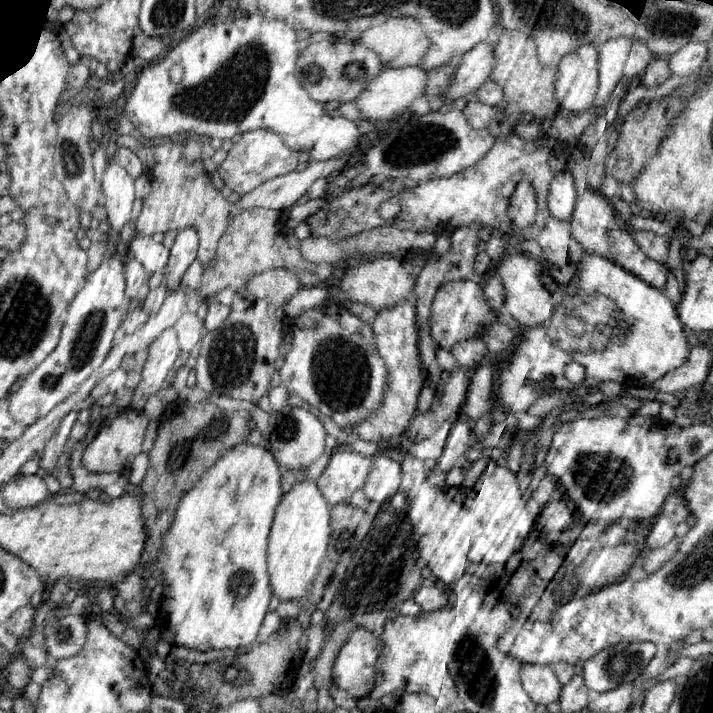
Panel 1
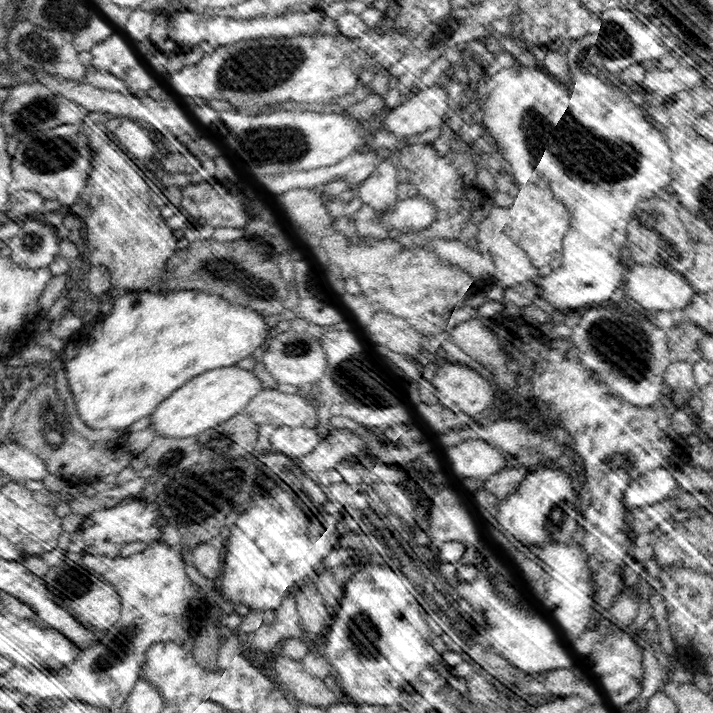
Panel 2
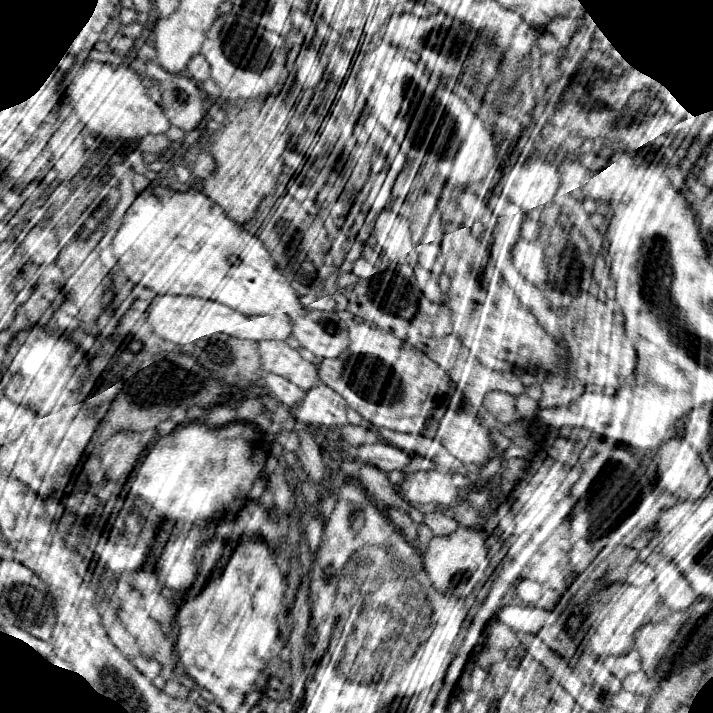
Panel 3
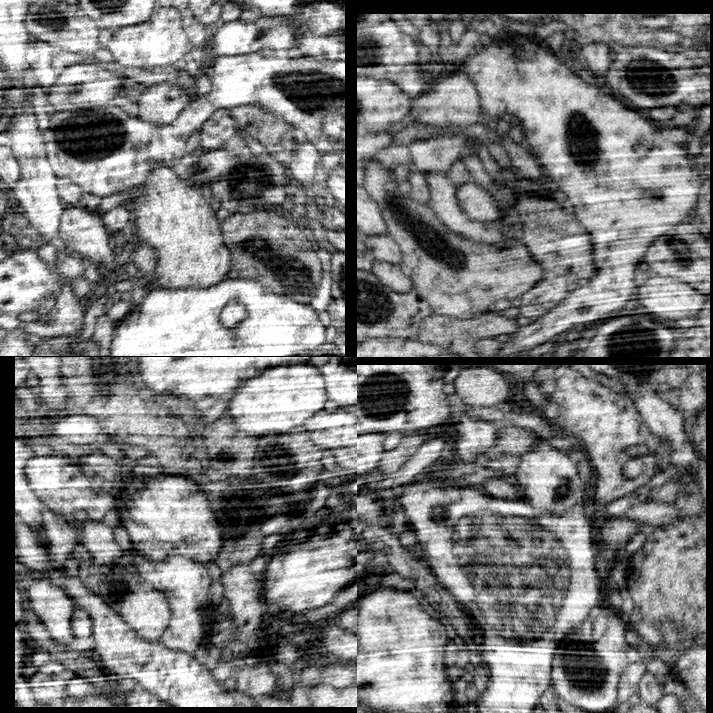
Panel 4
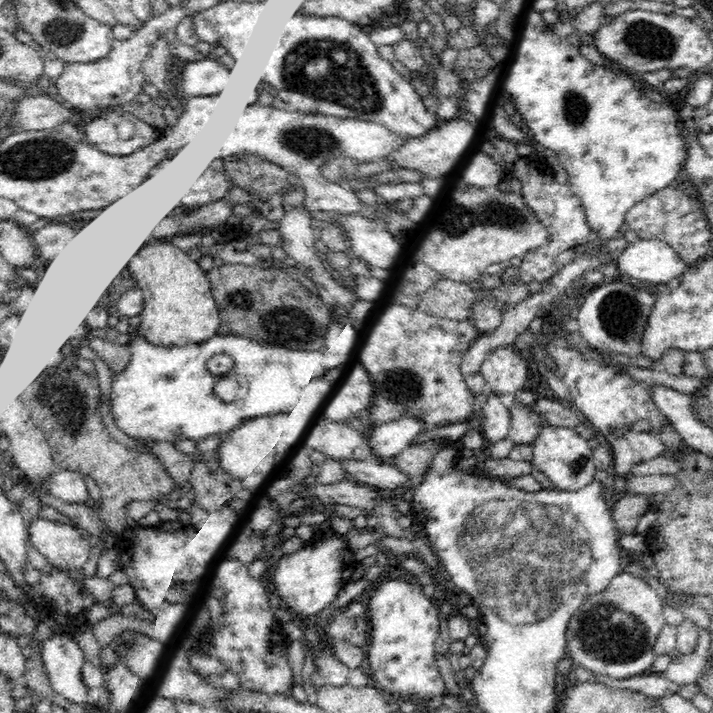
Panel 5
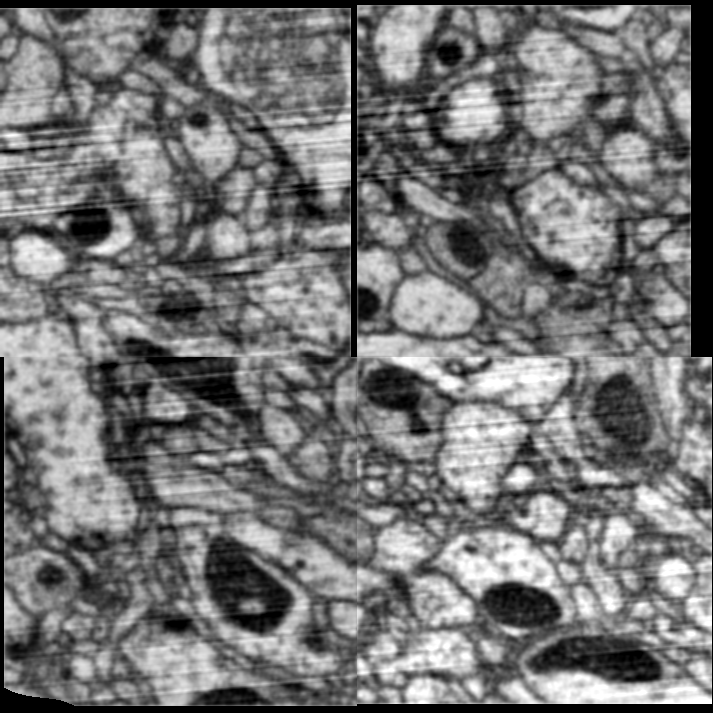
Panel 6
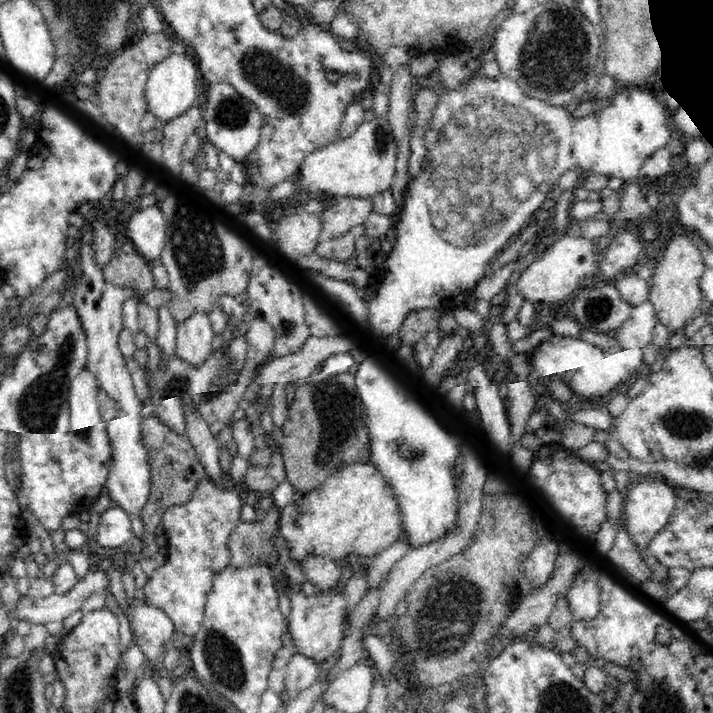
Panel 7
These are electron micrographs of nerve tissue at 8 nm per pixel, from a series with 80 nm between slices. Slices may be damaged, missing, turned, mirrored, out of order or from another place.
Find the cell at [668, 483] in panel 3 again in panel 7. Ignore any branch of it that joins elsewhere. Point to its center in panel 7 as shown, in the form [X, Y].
[172, 87]

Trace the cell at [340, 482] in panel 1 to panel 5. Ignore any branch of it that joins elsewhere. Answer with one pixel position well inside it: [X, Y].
[338, 441]

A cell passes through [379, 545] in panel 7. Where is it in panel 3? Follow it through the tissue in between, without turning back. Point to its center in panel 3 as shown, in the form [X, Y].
[251, 147]

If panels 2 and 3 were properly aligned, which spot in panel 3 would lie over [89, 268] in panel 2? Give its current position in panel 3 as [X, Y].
[198, 153]

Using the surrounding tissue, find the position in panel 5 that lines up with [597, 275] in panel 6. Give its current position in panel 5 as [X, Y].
[138, 536]

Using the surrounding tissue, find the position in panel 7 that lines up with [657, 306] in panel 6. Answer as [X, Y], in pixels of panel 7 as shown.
[582, 587]

